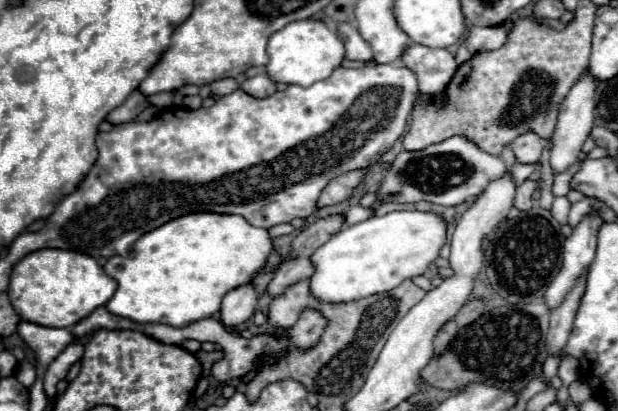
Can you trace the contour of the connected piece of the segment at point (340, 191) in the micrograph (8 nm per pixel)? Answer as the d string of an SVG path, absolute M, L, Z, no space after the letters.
M359 169L359 171L351 171L351 173L345 173L341 177L335 177L333 181L329 181L329 185L323 189L317 205L319 207L327 207L327 205L337 205L345 199L351 197L351 191L363 181L363 177L367 175L367 169Z

